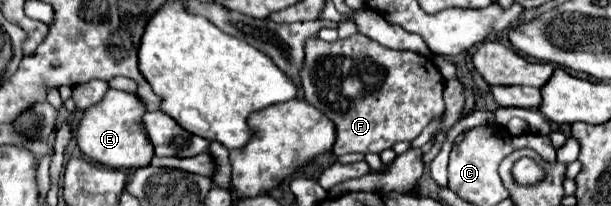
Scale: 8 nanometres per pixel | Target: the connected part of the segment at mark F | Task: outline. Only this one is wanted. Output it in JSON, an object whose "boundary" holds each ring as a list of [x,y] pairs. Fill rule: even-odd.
{"boundary":[[[353,34],[337,42],[309,40],[305,44],[301,82],[305,100],[335,124],[335,156],[349,152],[381,154],[393,142],[415,140],[429,122],[445,112],[445,80],[431,58],[381,46],[363,34]]]}

